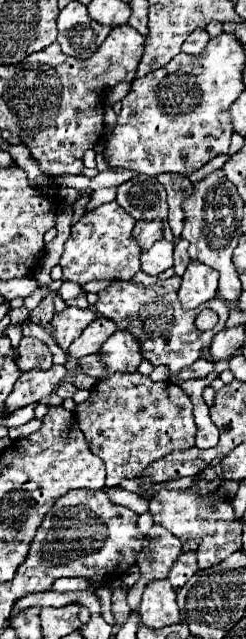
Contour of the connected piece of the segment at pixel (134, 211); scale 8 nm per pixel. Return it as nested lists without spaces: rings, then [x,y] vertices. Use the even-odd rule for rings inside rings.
[[[139,175],[123,185],[117,187],[117,201],[121,203],[121,207],[135,219],[135,221],[153,221],[159,219],[163,223],[163,237],[169,241],[169,237],[173,237],[173,233],[167,227],[167,193],[165,187],[149,175]]]

